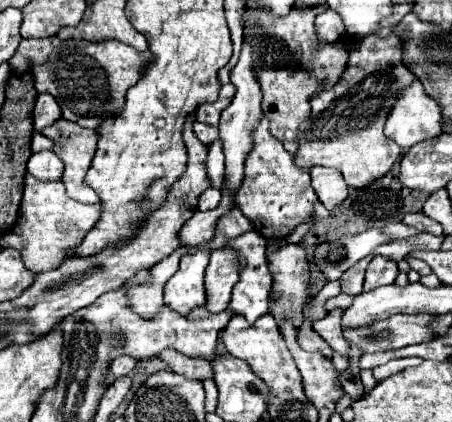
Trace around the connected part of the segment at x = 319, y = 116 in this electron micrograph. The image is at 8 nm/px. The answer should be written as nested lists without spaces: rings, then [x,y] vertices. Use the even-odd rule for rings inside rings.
[[[393,32],[367,36],[359,42],[359,48],[349,52],[343,78],[331,90],[311,98],[311,116],[301,124],[297,138],[299,150],[295,162],[301,168],[313,168],[317,164],[337,168],[351,188],[363,188],[391,172],[401,160],[403,150],[393,140],[387,140],[383,126],[397,94],[417,80],[401,60],[403,42]]]

